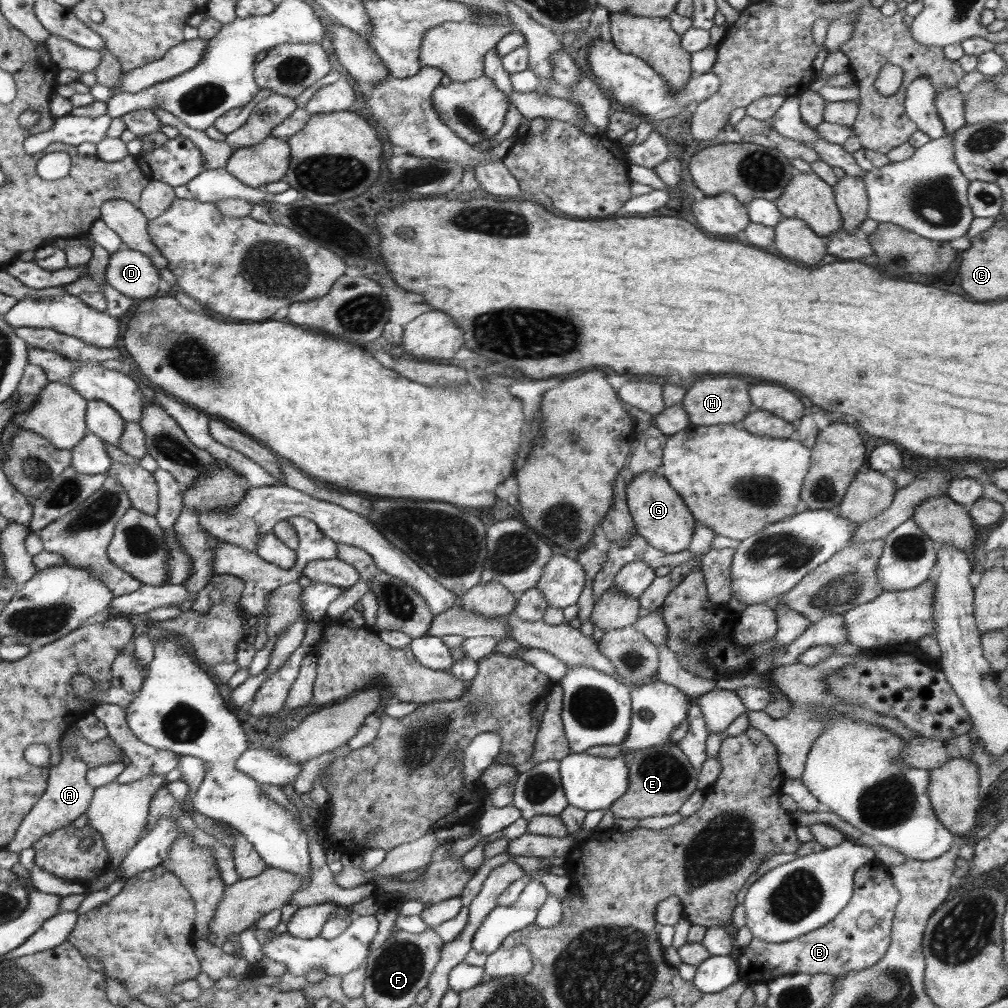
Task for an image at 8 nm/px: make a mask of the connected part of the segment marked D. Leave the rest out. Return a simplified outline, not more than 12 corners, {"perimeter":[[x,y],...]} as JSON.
{"perimeter":[[142,252],[110,254],[107,284],[136,300],[160,294],[159,269]]}

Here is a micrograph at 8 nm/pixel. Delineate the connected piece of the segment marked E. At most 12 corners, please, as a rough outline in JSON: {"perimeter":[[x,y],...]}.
{"perimeter":[[676,743],[623,757],[615,819],[678,813],[699,769]]}

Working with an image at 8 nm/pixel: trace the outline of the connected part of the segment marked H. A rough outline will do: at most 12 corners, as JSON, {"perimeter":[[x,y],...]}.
{"perimeter":[[732,374],[695,378],[682,402],[690,424],[741,420],[749,387]]}

